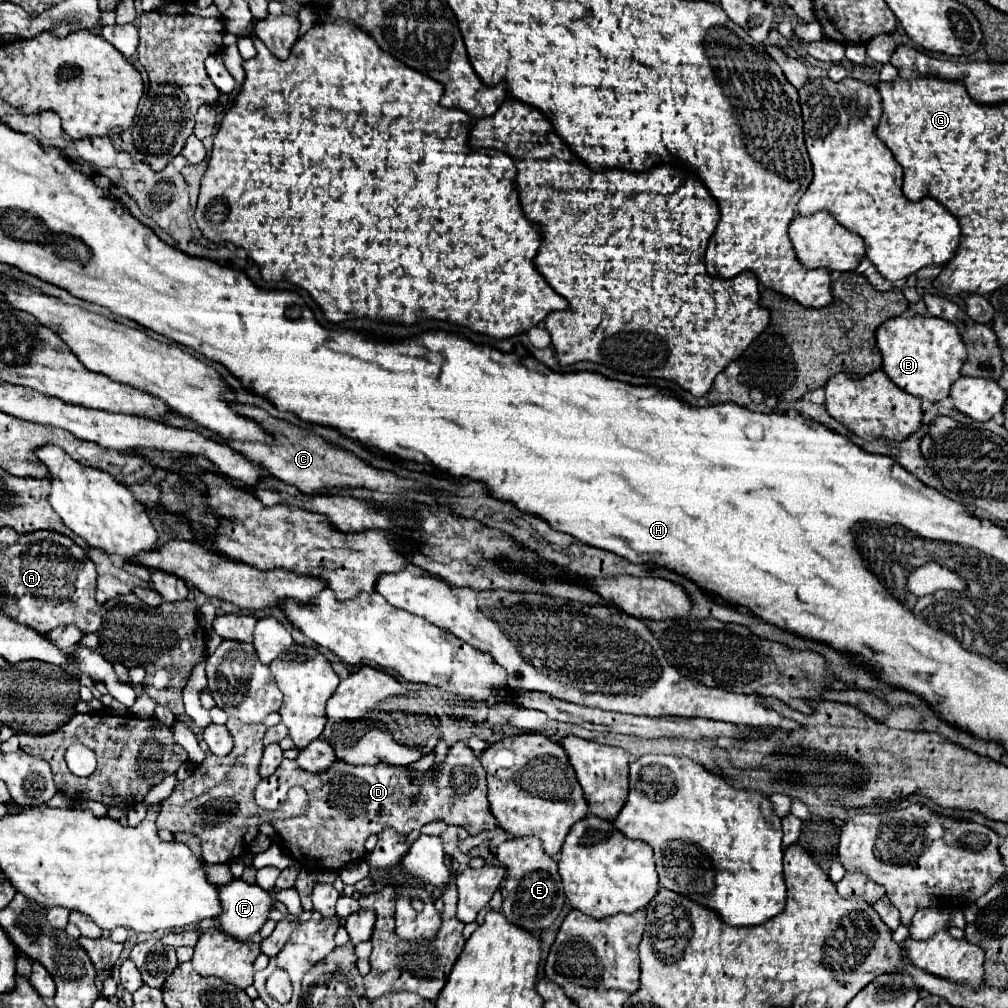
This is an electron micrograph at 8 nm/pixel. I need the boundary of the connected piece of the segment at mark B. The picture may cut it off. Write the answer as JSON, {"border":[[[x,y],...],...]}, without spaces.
{"border":[[[924,315],[884,321],[876,331],[876,345],[884,357],[882,369],[886,375],[906,393],[934,403],[948,397],[950,385],[960,377],[960,369],[968,357],[968,349],[962,345],[954,323]]]}

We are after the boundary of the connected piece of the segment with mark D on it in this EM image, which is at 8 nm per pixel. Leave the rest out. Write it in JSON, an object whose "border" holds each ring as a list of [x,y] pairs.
{"border":[[[462,741],[454,743],[448,749],[446,761],[442,765],[438,765],[436,769],[422,771],[422,773],[412,771],[410,767],[396,767],[396,765],[374,765],[374,767],[346,765],[346,761],[338,761],[338,759],[334,761],[334,765],[330,765],[328,771],[306,773],[304,769],[296,765],[296,761],[282,759],[276,773],[258,783],[256,793],[254,793],[258,807],[278,809],[278,801],[284,803],[288,791],[296,785],[306,789],[310,797],[308,809],[298,817],[274,821],[272,825],[280,841],[284,843],[286,851],[292,855],[292,859],[298,861],[306,869],[318,867],[318,869],[338,871],[344,865],[362,861],[366,857],[366,847],[364,847],[366,839],[372,833],[380,833],[388,827],[402,835],[408,835],[414,829],[422,829],[426,823],[432,823],[432,821],[444,821],[446,825],[458,825],[458,827],[474,829],[474,831],[496,829],[496,819],[490,813],[488,799],[486,799],[486,771],[482,769],[478,755]]]}

